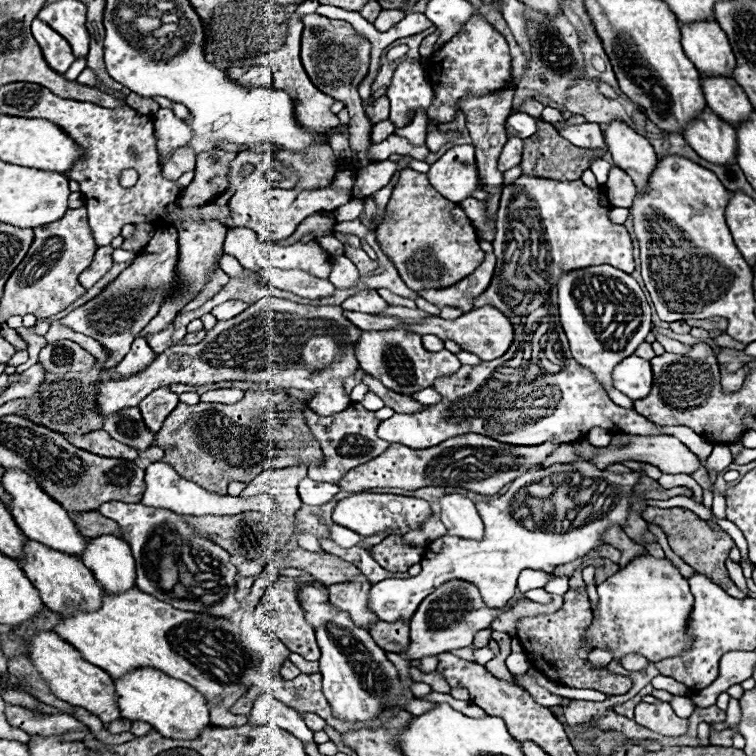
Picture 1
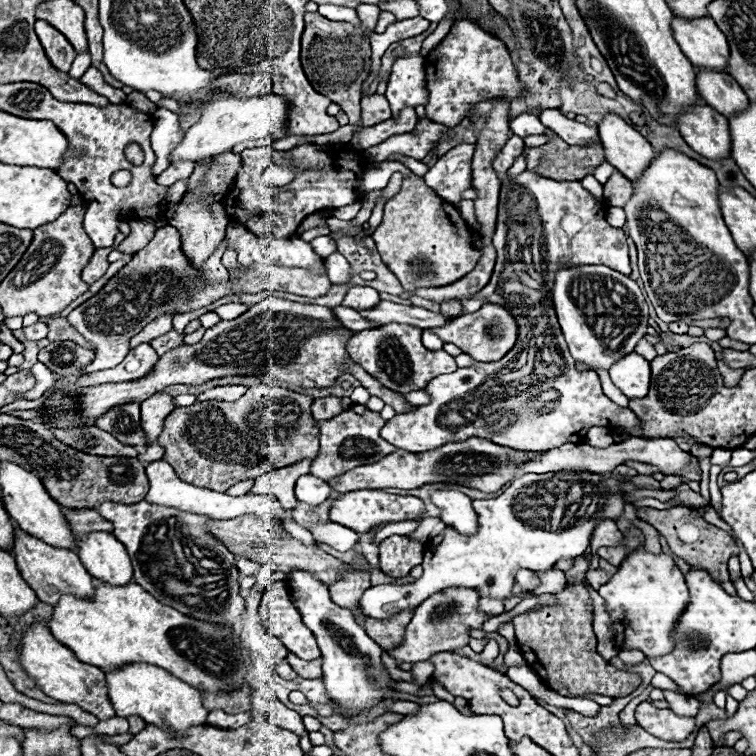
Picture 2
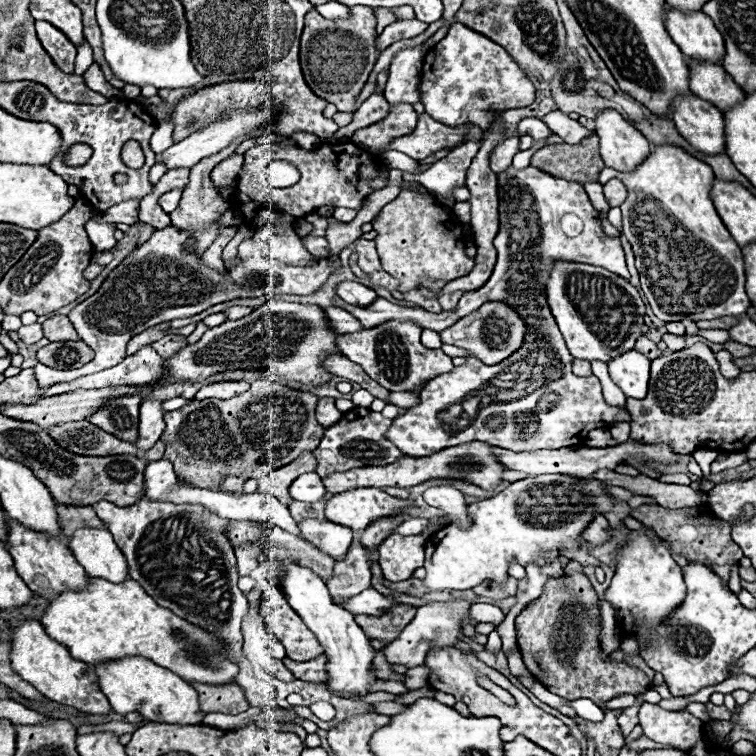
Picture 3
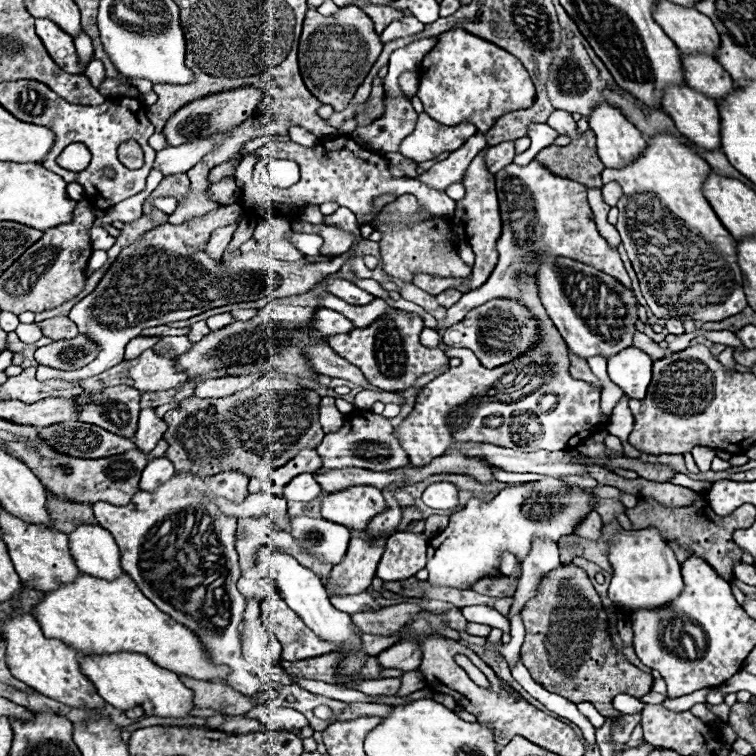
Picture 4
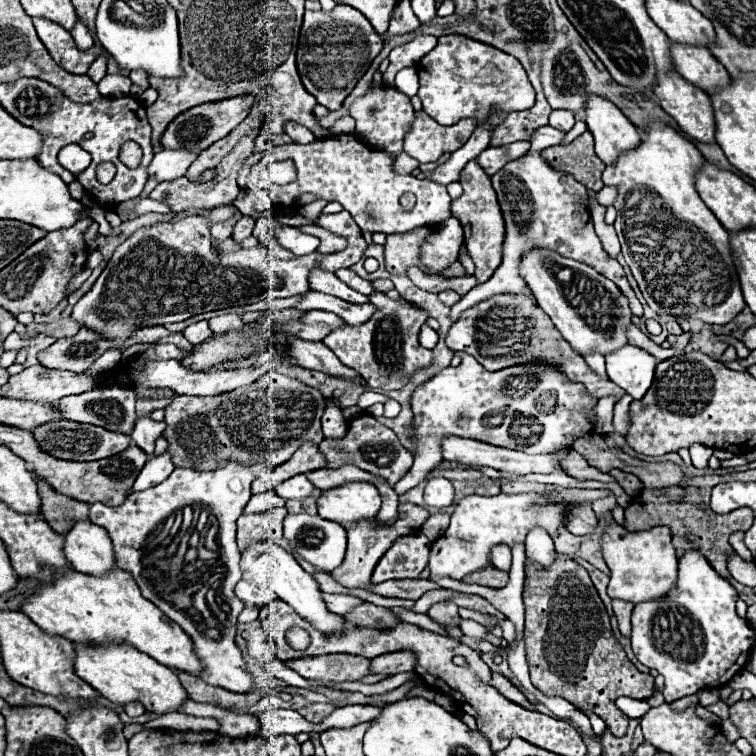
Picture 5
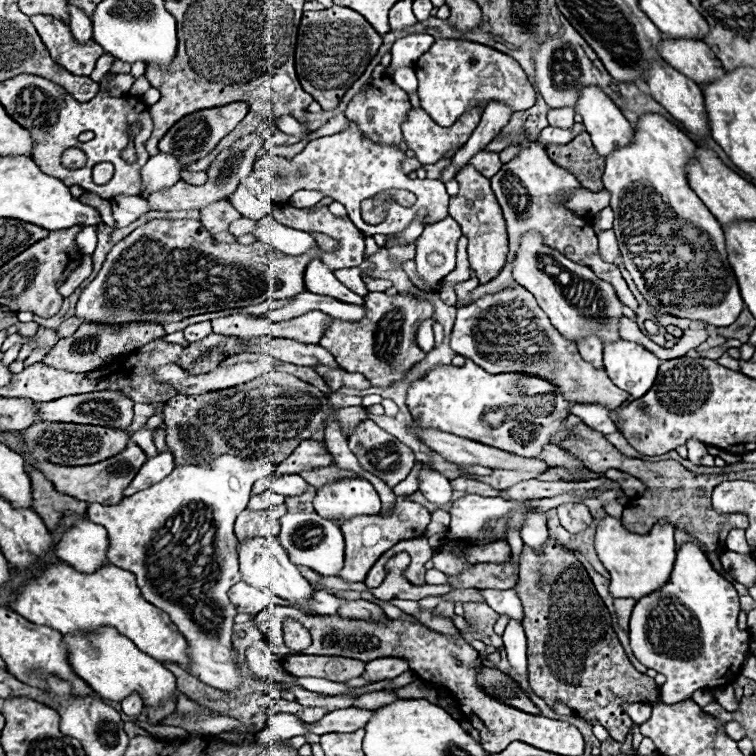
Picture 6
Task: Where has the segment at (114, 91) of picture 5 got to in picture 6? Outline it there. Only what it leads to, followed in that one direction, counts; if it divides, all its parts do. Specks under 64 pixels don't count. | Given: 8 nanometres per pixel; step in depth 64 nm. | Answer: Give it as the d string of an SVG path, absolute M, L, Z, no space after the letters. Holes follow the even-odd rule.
M116 74L116 78L114 78L116 94L126 94L132 84L134 84L134 76L132 74Z

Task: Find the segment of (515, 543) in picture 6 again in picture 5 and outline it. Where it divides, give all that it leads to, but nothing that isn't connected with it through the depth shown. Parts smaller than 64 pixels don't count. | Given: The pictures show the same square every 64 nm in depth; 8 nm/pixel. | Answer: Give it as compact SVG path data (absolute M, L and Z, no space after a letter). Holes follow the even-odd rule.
M516 544L512 547L512 567L510 570L510 580L504 588L494 590L476 584L465 584L462 581L452 580L443 576L429 576L428 580L436 582L443 588L455 591L478 594L486 600L490 600L498 610L506 614L510 622L514 622L518 636L522 636L524 630L524 604L522 604L522 594L524 590L524 566L526 561L525 547L523 544Z

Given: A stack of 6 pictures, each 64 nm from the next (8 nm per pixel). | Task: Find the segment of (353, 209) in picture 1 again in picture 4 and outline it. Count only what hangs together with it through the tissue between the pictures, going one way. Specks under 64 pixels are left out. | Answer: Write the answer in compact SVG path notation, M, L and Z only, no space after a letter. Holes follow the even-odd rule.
M340 207L336 212L334 212L334 214L332 214L332 216L325 216L324 223L353 233L354 236L356 236L354 245L363 240L360 230L358 230L356 216L348 208Z

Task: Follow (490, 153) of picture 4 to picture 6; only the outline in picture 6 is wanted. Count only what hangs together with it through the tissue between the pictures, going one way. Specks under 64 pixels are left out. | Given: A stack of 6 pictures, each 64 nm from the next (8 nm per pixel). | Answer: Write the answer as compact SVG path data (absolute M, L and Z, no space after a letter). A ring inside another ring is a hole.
M486 150L478 152L476 156L472 156L470 164L472 164L472 166L476 166L476 170L478 170L478 172L482 172L486 178L494 176L494 174L502 168L500 154L496 154L496 152L486 152Z

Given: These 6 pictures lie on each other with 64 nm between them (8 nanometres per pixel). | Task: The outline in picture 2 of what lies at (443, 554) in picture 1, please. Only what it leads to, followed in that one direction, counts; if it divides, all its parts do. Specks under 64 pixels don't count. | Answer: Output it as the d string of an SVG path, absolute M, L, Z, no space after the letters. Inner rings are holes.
M546 472L546 474L522 474L512 480L510 488L504 490L498 498L490 500L474 500L474 510L478 514L480 530L476 536L462 536L454 528L446 528L442 532L442 542L438 548L430 550L424 558L424 574L410 582L410 584L378 584L364 592L360 600L360 608L366 616L376 618L388 618L396 616L396 612L402 612L404 608L416 608L422 600L432 596L434 592L440 592L448 586L466 586L476 588L482 596L479 600L478 610L498 616L504 612L504 600L512 596L512 586L516 572L520 568L536 568L536 572L546 572L554 568L554 564L562 558L574 560L576 556L582 556L590 548L592 532L602 520L618 520L624 510L624 492L630 490L632 484L608 478L606 474L594 474L594 472Z

